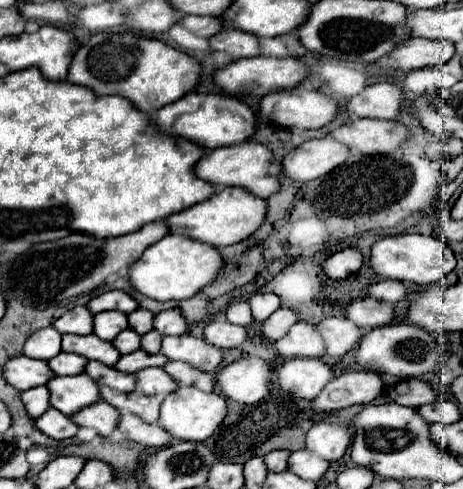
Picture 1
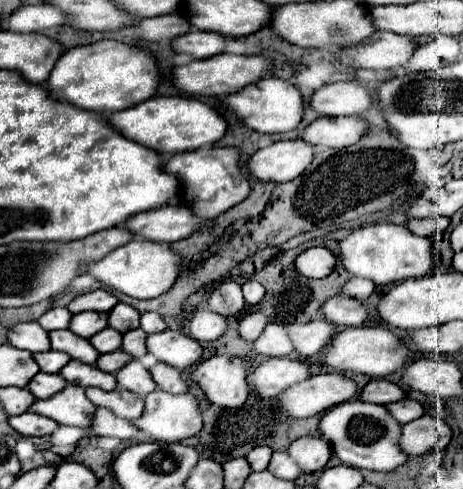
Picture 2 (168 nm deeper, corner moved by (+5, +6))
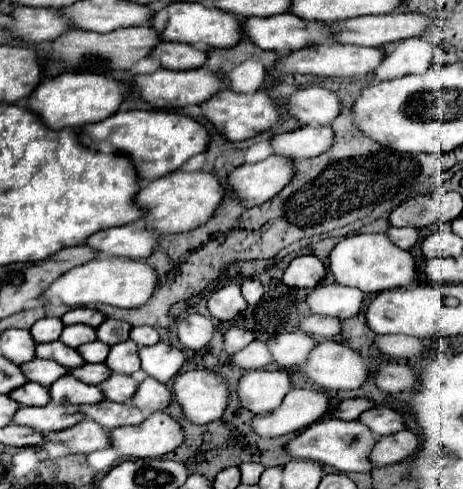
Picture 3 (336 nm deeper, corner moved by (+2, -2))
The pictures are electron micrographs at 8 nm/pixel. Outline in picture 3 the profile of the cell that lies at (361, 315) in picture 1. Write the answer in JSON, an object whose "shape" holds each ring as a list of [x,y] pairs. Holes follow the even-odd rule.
{"shape":[[[312,314],[308,318],[304,318],[300,330],[306,332],[306,334],[312,334],[312,336],[322,336],[322,338],[332,338],[336,334],[342,332],[342,324],[344,320],[340,318],[334,318],[334,316],[318,316],[318,314]]]}

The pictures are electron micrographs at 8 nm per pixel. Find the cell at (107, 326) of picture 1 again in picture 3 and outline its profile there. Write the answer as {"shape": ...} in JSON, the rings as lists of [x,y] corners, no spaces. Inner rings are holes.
{"shape":[[[72,324],[72,326],[64,328],[60,340],[64,344],[68,344],[70,348],[78,348],[80,344],[96,340],[96,328],[88,326],[88,324]]]}

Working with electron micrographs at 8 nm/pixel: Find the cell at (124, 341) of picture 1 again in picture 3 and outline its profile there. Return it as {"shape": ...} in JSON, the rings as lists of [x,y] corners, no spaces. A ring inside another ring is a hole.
{"shape":[[[94,340],[90,344],[82,344],[76,348],[80,352],[80,356],[86,360],[86,362],[106,362],[108,354],[110,354],[110,346],[100,342],[100,340]]]}

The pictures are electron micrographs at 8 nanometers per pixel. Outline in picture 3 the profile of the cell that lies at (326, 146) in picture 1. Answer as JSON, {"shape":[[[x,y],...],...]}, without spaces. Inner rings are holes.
{"shape":[[[272,154],[256,164],[242,164],[230,176],[228,182],[236,190],[246,208],[260,206],[278,194],[296,174],[294,164],[286,156]]]}

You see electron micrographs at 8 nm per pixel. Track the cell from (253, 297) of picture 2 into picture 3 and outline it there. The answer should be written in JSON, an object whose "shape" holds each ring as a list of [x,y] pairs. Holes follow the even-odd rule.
{"shape":[[[246,280],[242,284],[242,296],[246,298],[246,302],[250,306],[256,306],[260,302],[262,294],[264,294],[264,290],[262,290],[262,284],[258,280]]]}

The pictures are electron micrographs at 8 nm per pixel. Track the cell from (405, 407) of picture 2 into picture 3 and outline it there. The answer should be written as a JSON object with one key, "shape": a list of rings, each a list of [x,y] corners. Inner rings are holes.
{"shape":[[[374,406],[372,410],[366,410],[360,416],[360,420],[366,426],[370,426],[370,430],[374,430],[374,434],[378,434],[378,436],[396,434],[396,432],[406,428],[402,414],[392,410],[392,408],[384,408],[384,406]]]}

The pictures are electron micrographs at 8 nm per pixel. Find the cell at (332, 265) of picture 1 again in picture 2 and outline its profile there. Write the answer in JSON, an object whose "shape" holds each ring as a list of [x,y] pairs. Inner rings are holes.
{"shape":[[[309,248],[295,258],[295,270],[305,278],[327,278],[335,268],[335,254],[327,248]]]}

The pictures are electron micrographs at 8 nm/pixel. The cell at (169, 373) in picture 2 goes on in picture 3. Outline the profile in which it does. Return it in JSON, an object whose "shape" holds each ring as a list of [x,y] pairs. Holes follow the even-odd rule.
{"shape":[[[146,378],[146,380],[138,386],[138,392],[134,394],[134,398],[130,400],[130,404],[138,406],[140,410],[148,408],[148,410],[152,410],[152,412],[168,408],[170,402],[172,402],[172,392],[168,390],[166,384],[154,380],[154,378]]]}

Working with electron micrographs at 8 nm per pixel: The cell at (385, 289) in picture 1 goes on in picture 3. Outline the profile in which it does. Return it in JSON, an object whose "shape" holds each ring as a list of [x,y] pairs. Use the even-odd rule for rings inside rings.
{"shape":[[[318,284],[314,290],[308,292],[306,304],[308,310],[314,314],[352,318],[360,312],[362,300],[364,294],[358,288],[348,288],[340,284],[332,284],[332,286]]]}

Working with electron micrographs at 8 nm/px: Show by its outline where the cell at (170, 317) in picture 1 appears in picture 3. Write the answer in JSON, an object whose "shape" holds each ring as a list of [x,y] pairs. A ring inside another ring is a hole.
{"shape":[[[136,326],[130,330],[130,338],[140,344],[140,346],[152,346],[156,342],[160,342],[160,336],[158,336],[158,330],[152,328],[152,326]]]}

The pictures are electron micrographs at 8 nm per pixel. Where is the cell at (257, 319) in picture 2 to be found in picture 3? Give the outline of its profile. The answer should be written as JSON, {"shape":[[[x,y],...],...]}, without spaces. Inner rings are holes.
{"shape":[[[230,328],[230,330],[224,334],[224,344],[226,344],[226,352],[228,352],[228,354],[240,352],[240,350],[246,348],[252,340],[256,340],[254,332],[242,330],[242,328]]]}

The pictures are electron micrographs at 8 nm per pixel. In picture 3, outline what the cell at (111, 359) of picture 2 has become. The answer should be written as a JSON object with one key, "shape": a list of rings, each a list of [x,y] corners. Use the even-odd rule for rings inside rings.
{"shape":[[[84,364],[82,368],[70,370],[70,374],[88,384],[102,384],[110,376],[110,368],[106,364]]]}

